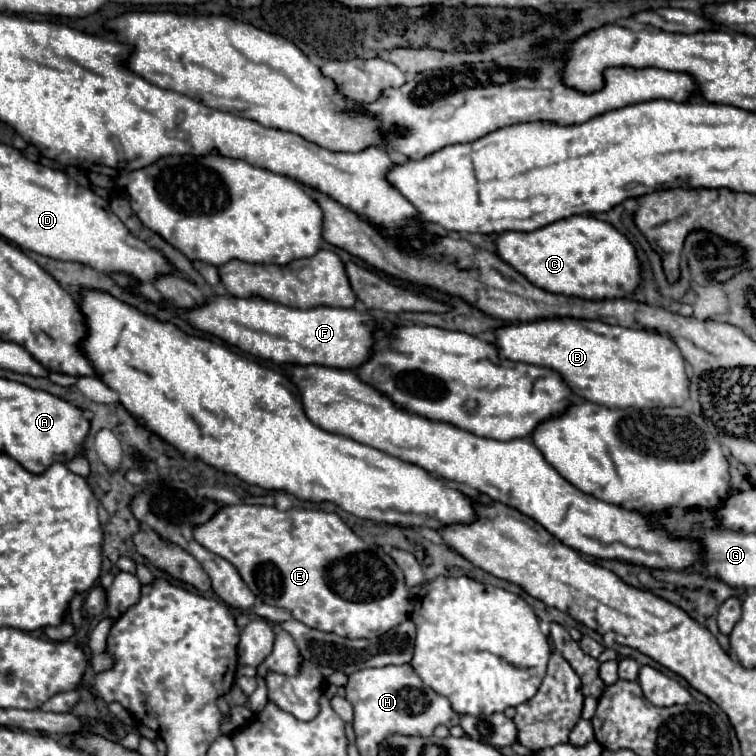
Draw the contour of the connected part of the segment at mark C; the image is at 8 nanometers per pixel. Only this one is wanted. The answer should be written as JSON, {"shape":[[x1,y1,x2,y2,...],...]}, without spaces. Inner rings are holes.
{"shape":[[570,216,532,232,504,232,498,236,496,248,504,262,554,294,614,300,630,296,642,286,640,260,634,246,612,224,592,216]]}

